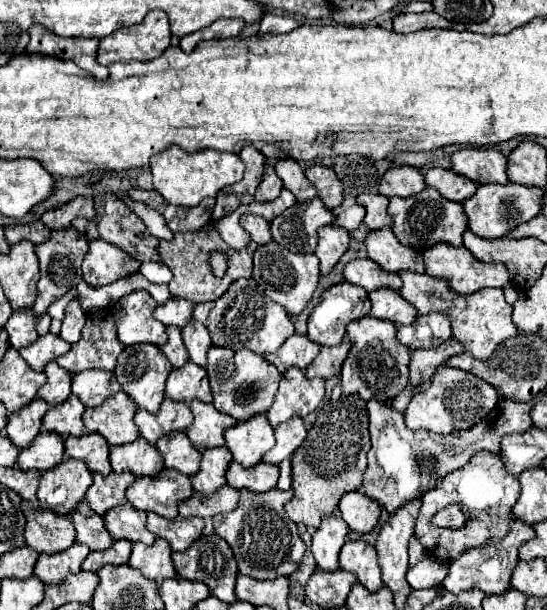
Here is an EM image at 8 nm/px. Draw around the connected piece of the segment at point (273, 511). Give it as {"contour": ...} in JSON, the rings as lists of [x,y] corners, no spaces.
{"contour":[[[274,488],[266,494],[250,494],[250,490],[242,490],[236,510],[212,518],[214,532],[230,544],[240,574],[256,580],[274,580],[278,576],[290,576],[298,570],[306,544],[298,534],[298,526],[284,516],[284,504],[290,498],[292,490],[284,492]]]}

